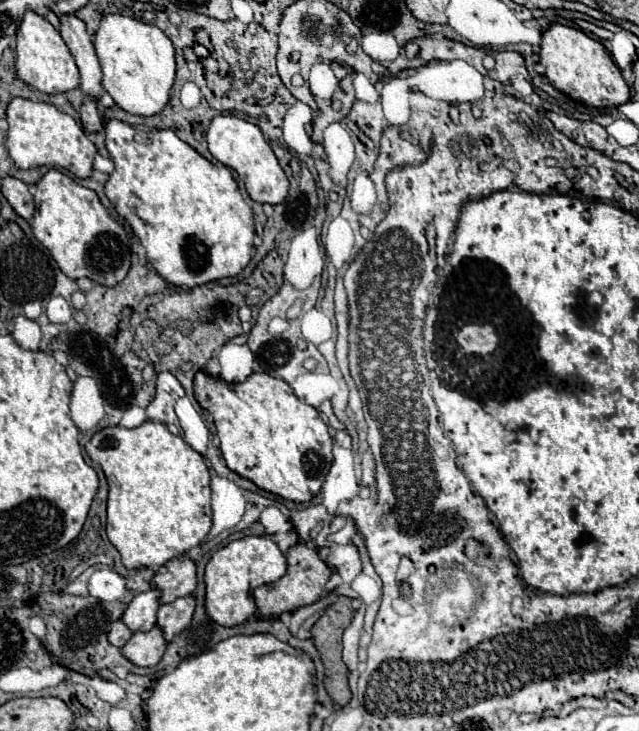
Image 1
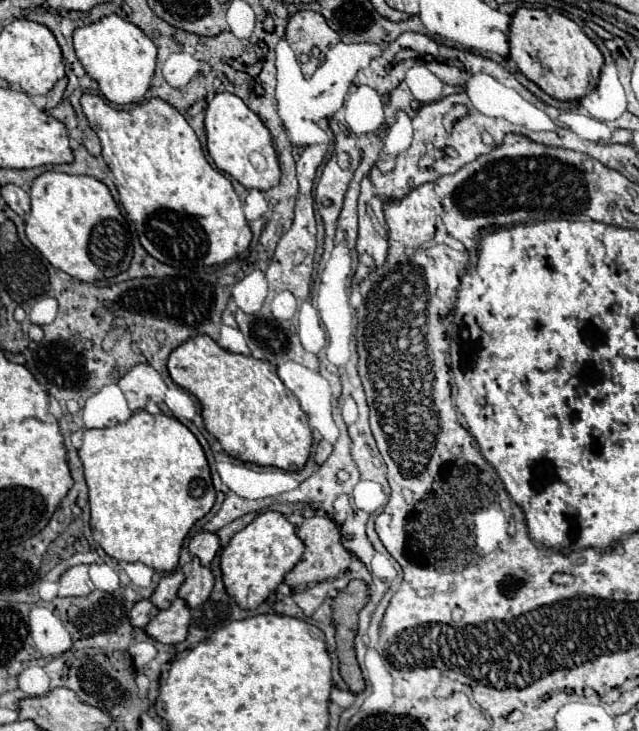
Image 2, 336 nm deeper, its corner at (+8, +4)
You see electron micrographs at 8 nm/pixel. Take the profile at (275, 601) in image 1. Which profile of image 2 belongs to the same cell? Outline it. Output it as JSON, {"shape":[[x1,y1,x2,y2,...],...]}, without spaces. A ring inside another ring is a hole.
{"shape":[[315,515,311,519,305,519,297,527,297,535,305,543,305,553,303,553,301,561,285,575,285,585,289,585,293,591,297,591,301,587,307,587,311,583,321,583,321,581,327,581,327,579,335,579,337,575,347,571,347,567,351,563,351,555,339,543,341,535,339,535,339,527,337,527,335,521,331,521,329,517]]}

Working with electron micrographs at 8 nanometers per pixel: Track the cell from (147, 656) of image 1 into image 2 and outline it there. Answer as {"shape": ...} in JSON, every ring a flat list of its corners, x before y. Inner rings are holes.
{"shape":[[175,599,167,611,159,611,159,615,151,619,151,623,147,623,145,633,159,643,175,645,187,637,189,619,189,607,183,603,183,599]]}

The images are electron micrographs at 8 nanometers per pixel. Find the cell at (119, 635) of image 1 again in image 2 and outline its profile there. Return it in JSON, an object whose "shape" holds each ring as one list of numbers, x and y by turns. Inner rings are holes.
{"shape":[[145,599,145,601,135,603,135,607,133,607,131,613,129,613,129,621,131,621,133,627,141,627,141,629,143,629,157,613,159,613,159,609,153,607,151,601]]}

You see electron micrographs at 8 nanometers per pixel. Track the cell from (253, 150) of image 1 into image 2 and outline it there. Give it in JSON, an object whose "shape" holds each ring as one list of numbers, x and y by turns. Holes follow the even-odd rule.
{"shape":[[217,93,205,109,207,151,217,169,235,177,247,189,267,191,279,185,277,153,271,145,271,135,261,119,233,93]]}

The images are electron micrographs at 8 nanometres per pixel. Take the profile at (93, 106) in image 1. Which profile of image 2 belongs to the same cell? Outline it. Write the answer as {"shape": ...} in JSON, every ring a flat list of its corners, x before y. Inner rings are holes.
{"shape":[[87,127,85,131,83,131,83,145,85,145,85,149,91,153,91,155,101,155,101,145,99,145,99,137,97,137,97,133,91,129,91,127]]}

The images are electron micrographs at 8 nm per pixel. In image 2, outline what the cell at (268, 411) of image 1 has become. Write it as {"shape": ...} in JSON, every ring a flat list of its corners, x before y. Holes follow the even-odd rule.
{"shape":[[197,335,171,351,167,369,169,369,171,379,179,387,191,391,201,401,205,427,221,443,225,453,229,453,231,457,239,461,249,461,257,465,273,465,283,471,301,471,305,467,311,453,311,443,313,443,307,415,303,415,295,395,291,395,291,391,283,387,271,363,263,363,247,355,229,353,221,349,211,337]]}

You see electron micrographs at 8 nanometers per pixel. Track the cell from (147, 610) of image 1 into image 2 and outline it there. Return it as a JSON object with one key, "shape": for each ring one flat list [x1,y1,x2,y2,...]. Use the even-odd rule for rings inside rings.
{"shape":[[181,569,163,575,163,577,159,579,159,585,157,585,155,593,149,597,149,601,151,601,157,609,161,609,161,611,167,609,167,607,173,603,173,599,177,597,177,589,179,589,179,585,183,583,183,579,185,579,185,577,183,577]]}

